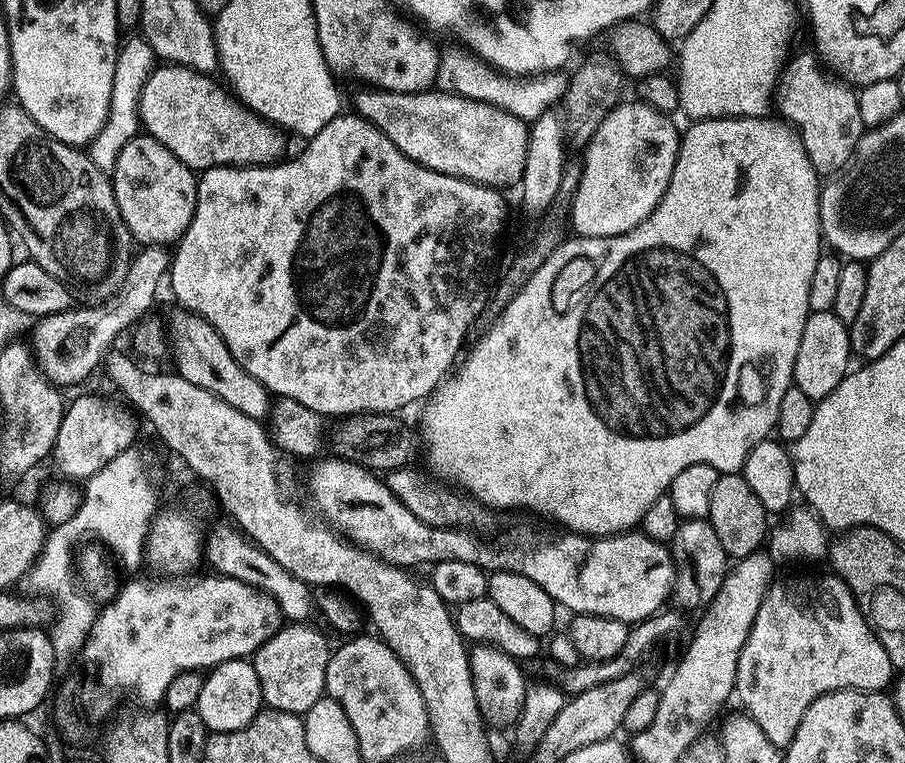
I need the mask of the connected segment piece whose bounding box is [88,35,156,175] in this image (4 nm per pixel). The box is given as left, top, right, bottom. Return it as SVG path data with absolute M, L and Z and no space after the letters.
M139 35L136 36L132 37L125 45L123 43L117 51L107 120L88 146L91 161L108 175L111 175L114 170L118 156L122 152L122 147L126 146L126 142L132 140L139 133L140 92L156 64L155 52L148 41Z

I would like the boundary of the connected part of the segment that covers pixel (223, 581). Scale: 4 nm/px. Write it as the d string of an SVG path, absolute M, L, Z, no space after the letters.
M215 578L200 584L197 588L155 588L132 580L121 587L115 599L109 601L99 613L98 623L101 635L113 644L113 655L124 673L130 674L131 681L142 689L145 701L163 701L170 682L180 672L189 670L211 670L227 660L248 658L257 648L280 631L282 615L276 599L267 592L248 584L246 581L231 578Z

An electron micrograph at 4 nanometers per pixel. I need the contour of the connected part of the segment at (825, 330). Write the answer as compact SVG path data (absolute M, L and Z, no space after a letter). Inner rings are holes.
M832 311L811 313L802 326L802 342L798 342L798 354L794 358L794 387L814 402L824 400L848 375L848 359L853 356L849 325L843 324Z

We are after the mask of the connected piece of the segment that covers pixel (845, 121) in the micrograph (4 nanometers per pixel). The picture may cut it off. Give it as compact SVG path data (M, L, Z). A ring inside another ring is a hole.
M811 51L808 52L796 58L794 56L787 67L778 92L779 115L798 129L816 173L824 178L832 178L848 167L866 129L857 93L837 79L827 80L820 73L821 65L817 57Z

